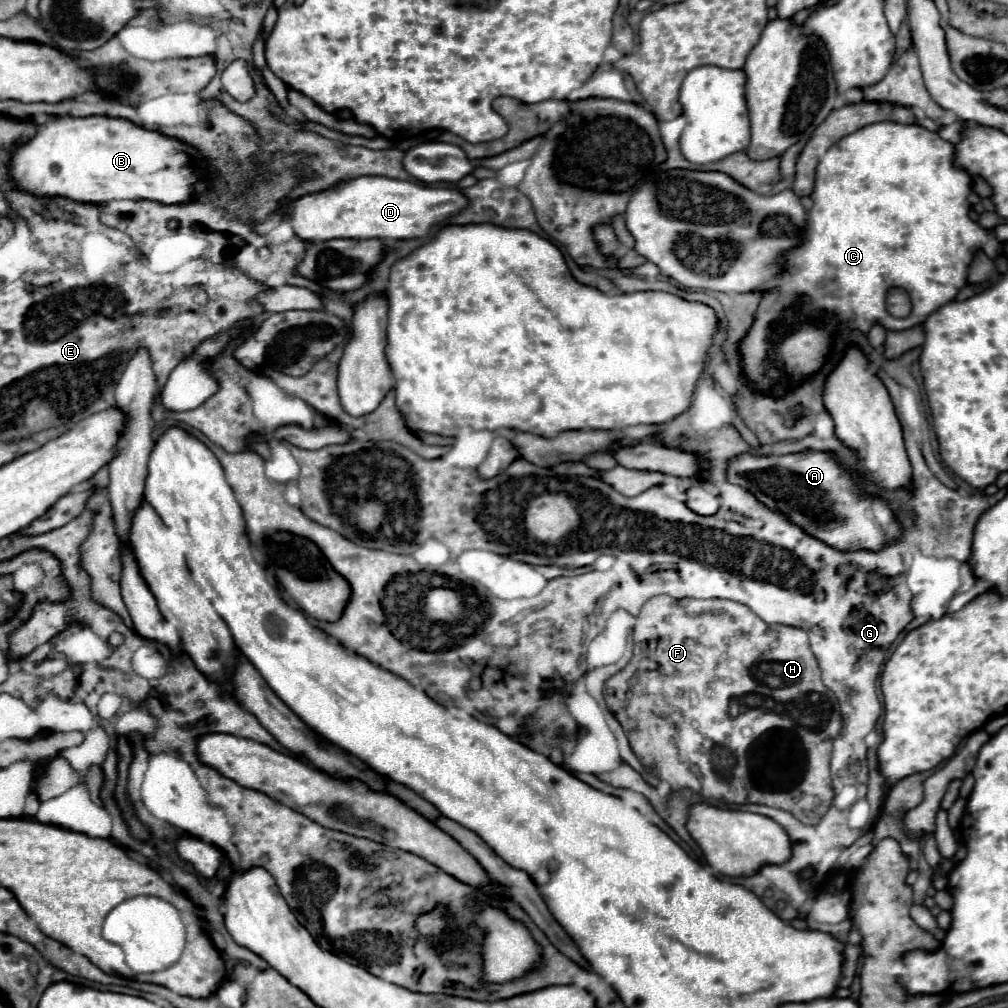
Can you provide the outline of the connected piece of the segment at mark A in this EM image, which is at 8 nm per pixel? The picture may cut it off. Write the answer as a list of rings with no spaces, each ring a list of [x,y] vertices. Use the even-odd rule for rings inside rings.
[[[808,450],[788,456],[742,454],[730,460],[728,480],[750,490],[760,502],[784,512],[794,524],[802,526],[802,530],[842,552],[880,550],[900,534],[900,524],[892,510],[882,500],[862,500],[852,474],[846,472],[830,452]]]

